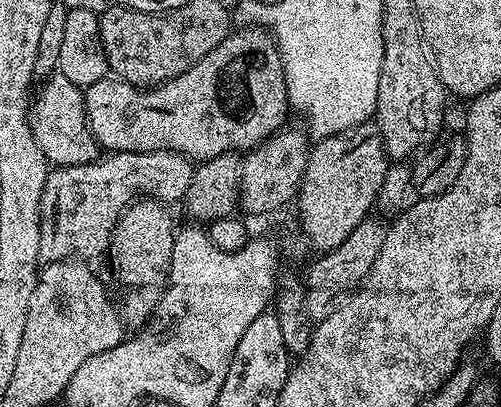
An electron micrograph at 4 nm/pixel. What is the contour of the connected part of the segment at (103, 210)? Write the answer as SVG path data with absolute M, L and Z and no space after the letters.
M123 150L105 157L78 166L59 166L50 169L47 184L43 186L41 201L39 252L42 263L90 260L89 258L97 258L100 254L102 257L109 249L113 228L121 211L128 208L132 202L142 197L155 198L162 204L180 203L187 188L191 188L195 166L184 154L176 154L170 150L148 150L145 154Z

